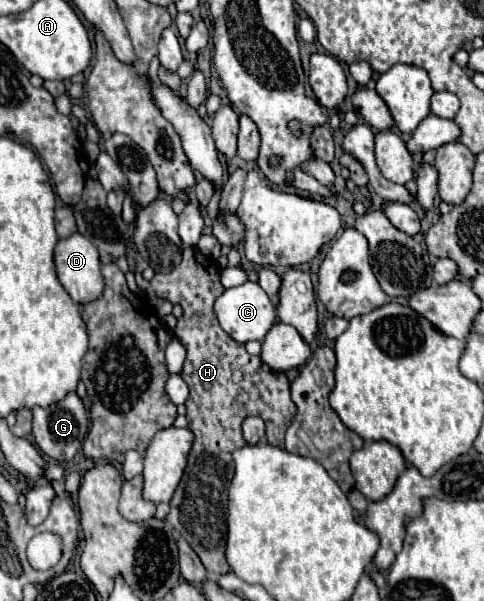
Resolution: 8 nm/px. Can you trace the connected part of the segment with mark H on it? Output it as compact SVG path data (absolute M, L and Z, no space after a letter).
M196 247L184 249L182 261L170 273L156 273L150 281L152 291L178 303L184 315L178 319L174 335L184 343L188 355L184 361L182 377L190 387L186 399L188 429L194 433L194 447L184 469L184 477L170 501L170 523L190 543L210 575L228 573L226 561L226 509L228 487L234 475L232 453L244 447L242 421L250 415L262 417L268 425L268 443L284 449L284 433L296 415L296 405L290 399L290 381L284 373L268 369L260 357L248 355L242 343L224 333L214 315L214 301L224 293L216 261L202 255Z

